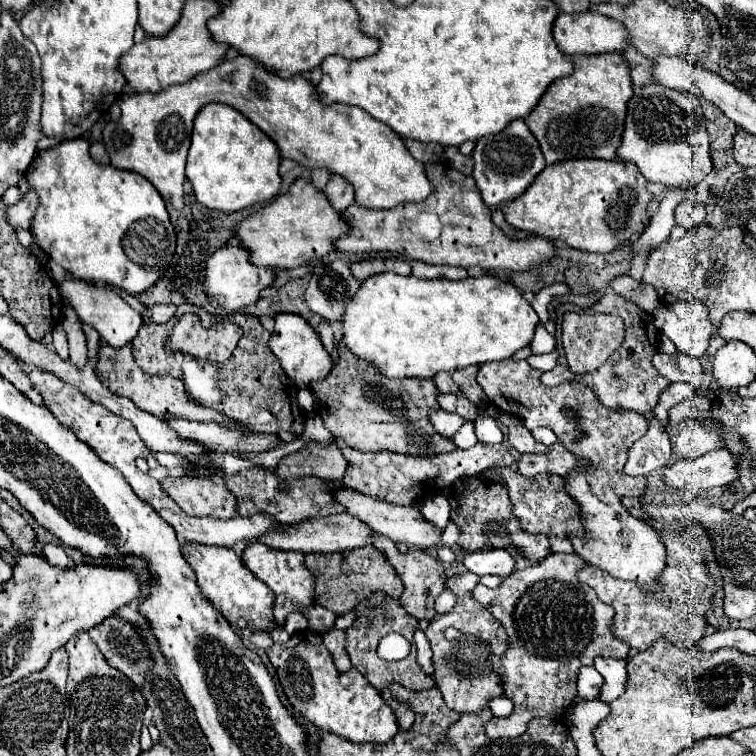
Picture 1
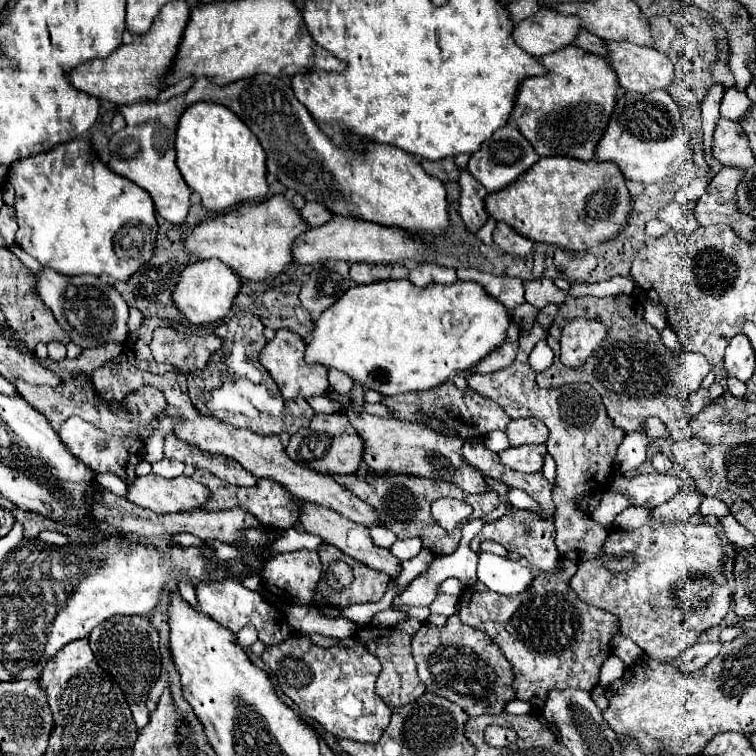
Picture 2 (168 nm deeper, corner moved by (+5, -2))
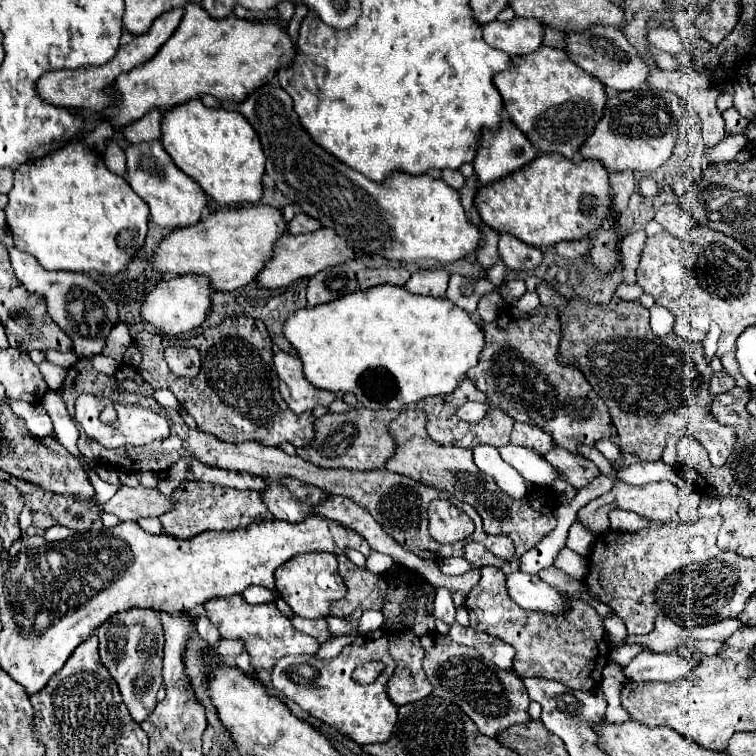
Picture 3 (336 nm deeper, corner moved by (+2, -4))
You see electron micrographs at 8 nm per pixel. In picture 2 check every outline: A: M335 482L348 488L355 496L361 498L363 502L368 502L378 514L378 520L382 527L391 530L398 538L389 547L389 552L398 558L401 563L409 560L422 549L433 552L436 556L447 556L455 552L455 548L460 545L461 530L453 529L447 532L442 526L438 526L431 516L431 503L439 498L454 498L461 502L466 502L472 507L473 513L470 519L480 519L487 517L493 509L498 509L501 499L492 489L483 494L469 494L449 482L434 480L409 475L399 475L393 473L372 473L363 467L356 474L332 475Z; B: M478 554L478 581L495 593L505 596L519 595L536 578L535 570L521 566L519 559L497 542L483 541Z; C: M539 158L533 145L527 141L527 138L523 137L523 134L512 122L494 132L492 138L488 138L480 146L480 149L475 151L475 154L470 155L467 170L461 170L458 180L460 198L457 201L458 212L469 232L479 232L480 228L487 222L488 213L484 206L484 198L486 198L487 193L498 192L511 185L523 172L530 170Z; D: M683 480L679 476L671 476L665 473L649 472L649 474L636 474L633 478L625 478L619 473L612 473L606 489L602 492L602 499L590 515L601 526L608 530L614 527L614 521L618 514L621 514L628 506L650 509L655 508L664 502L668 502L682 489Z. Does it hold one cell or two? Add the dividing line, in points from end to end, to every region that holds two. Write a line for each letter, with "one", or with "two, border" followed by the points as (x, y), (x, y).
A: two, border (398, 539), (418, 537), (422, 547)
B: two, border (480, 552), (491, 551), (505, 558), (513, 557)
C: two, border (466, 171), (477, 181), (487, 192)
D: two, border (606, 489), (622, 493), (630, 504)

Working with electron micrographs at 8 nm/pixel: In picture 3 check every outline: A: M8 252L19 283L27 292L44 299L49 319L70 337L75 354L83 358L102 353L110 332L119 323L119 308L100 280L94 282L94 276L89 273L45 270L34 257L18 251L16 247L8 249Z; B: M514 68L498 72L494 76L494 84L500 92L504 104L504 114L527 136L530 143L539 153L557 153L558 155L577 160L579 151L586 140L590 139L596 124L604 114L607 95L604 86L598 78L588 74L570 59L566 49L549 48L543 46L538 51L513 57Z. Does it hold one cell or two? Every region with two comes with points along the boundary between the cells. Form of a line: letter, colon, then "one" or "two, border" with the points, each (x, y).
A: one
B: one

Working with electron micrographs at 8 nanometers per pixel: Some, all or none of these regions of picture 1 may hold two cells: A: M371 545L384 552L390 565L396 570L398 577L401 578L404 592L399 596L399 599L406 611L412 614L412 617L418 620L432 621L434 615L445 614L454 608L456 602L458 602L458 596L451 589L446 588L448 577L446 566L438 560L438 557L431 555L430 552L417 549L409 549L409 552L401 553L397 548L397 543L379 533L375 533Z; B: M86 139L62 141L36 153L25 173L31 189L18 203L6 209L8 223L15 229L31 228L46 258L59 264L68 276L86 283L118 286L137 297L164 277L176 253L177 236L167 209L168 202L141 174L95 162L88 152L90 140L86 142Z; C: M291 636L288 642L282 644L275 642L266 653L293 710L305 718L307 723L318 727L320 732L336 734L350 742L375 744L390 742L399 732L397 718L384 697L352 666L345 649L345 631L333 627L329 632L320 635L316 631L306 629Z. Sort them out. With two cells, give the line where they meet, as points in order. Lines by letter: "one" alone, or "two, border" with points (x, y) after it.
A: two, border (446, 588), (435, 598), (433, 603), (433, 608), (437, 613)
B: two, border (31, 189), (36, 193), (39, 201), (31, 219), (30, 227)
C: two, border (322, 635), (321, 641), (334, 665), (341, 672), (348, 671), (353, 667)

